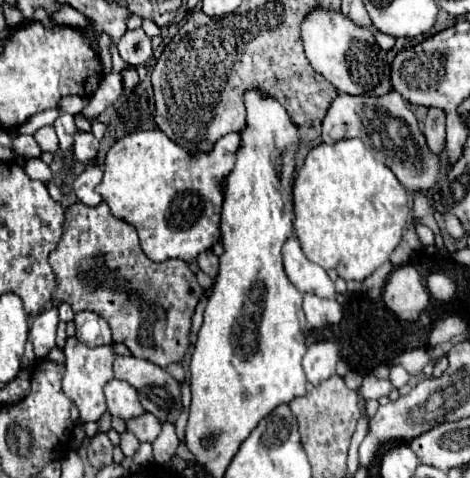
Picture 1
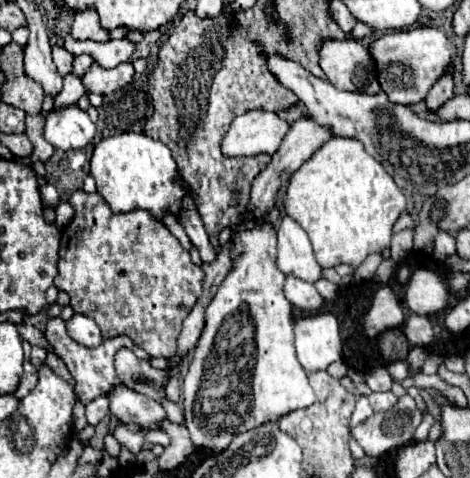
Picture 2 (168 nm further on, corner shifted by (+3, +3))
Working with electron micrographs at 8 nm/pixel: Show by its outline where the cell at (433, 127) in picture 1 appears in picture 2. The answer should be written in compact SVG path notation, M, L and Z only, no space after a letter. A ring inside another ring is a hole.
M450 72L442 74L442 76L436 80L436 84L430 88L428 96L426 96L426 104L428 104L428 108L430 108L432 112L434 112L436 108L440 108L448 98L454 96L454 94L452 94L452 88L454 88L452 74L450 74Z

